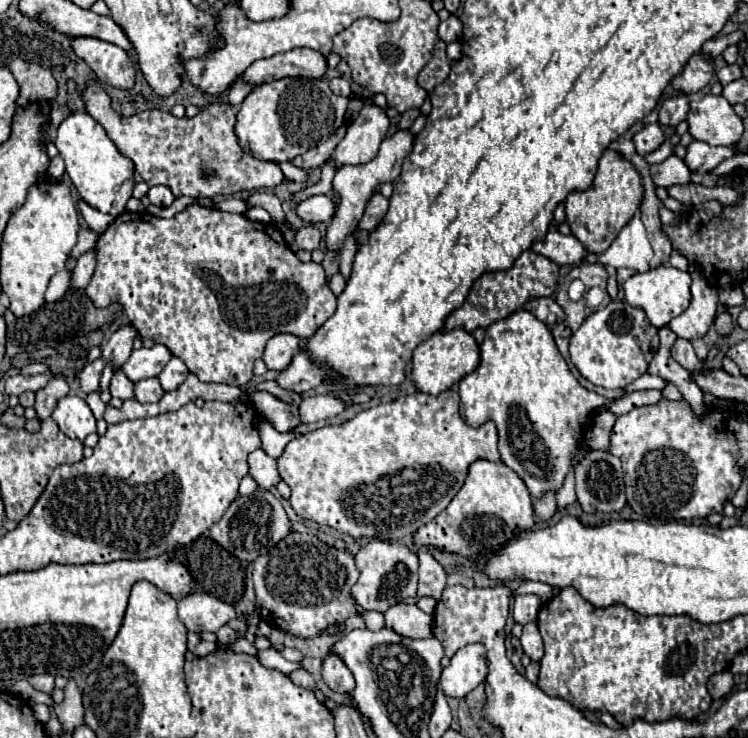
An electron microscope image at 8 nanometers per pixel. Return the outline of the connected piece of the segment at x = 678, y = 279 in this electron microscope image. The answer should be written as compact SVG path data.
M657 267L657 269L649 269L645 273L631 275L625 281L623 291L625 291L625 301L633 307L641 307L647 313L647 319L651 321L651 325L655 325L659 329L689 307L689 303L691 303L689 285L691 285L691 275L687 271L679 271L675 267Z

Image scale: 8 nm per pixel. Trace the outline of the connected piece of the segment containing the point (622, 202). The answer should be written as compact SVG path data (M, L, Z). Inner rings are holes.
M607 149L599 161L593 185L587 191L575 191L565 199L565 213L571 233L583 243L589 253L601 255L615 241L619 231L631 221L643 199L641 177L635 167L619 153Z

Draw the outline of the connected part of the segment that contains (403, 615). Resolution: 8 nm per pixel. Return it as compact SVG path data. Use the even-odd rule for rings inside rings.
M393 605L385 613L385 619L389 629L411 639L433 635L433 617L423 613L417 605Z

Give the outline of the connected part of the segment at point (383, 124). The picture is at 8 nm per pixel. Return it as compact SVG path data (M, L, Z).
M365 105L329 157L329 165L335 167L335 171L343 165L365 165L375 157L387 129L389 119L385 111L381 107Z

